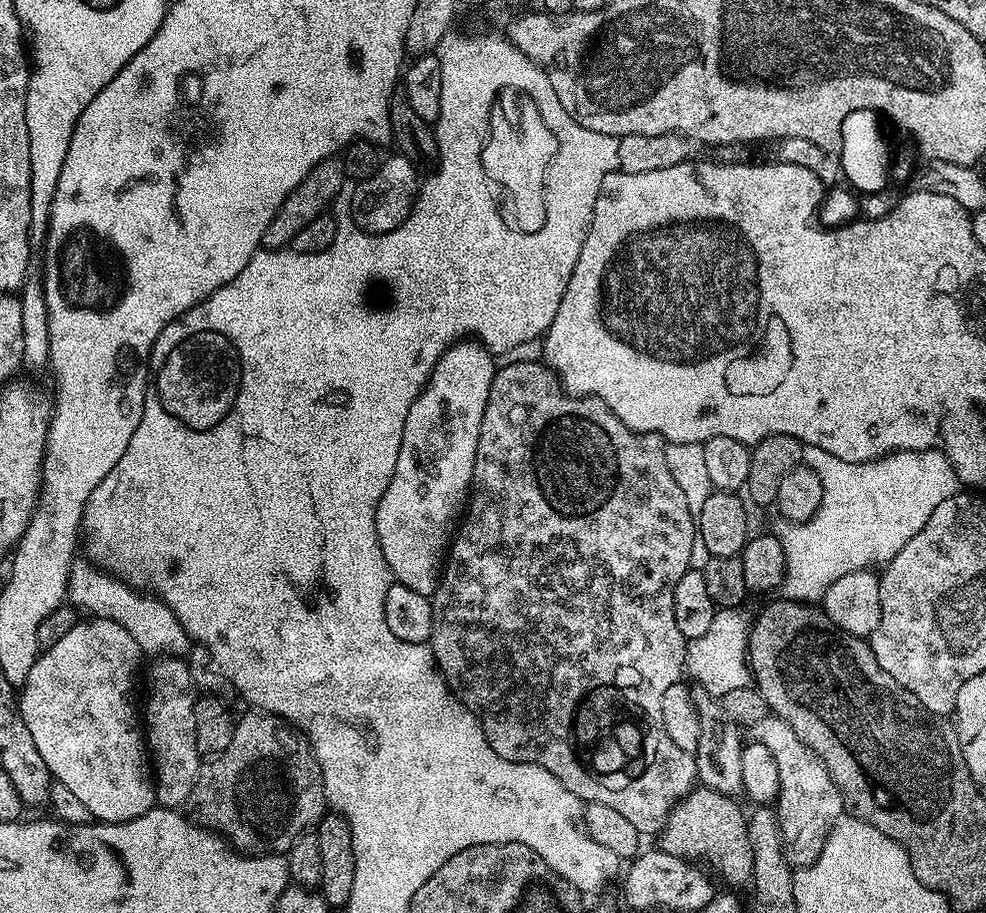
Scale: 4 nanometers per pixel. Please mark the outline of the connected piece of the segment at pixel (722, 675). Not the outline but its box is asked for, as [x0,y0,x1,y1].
[686,608,750,697]

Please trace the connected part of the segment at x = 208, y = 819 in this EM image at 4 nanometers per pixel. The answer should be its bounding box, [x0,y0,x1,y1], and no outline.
[190,710,326,856]

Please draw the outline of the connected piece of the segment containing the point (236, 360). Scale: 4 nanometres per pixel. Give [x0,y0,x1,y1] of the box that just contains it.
[154,333,240,432]

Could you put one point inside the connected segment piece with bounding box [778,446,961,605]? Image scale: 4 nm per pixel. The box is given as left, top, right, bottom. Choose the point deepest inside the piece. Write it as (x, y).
(869, 511)

